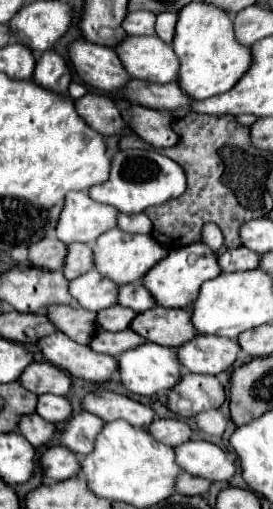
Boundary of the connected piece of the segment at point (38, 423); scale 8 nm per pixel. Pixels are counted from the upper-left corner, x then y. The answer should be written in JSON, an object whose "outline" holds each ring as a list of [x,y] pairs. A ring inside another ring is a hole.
{"outline":[[[34,413],[34,415],[24,415],[22,419],[20,419],[20,423],[18,423],[18,427],[20,427],[20,433],[34,445],[34,447],[46,447],[52,439],[54,439],[54,435],[56,435],[56,425],[54,423],[50,423],[50,421],[44,421],[38,413]]]}

